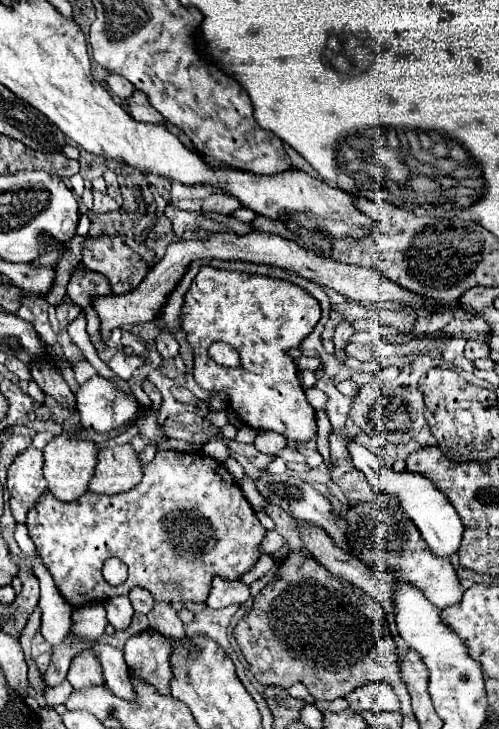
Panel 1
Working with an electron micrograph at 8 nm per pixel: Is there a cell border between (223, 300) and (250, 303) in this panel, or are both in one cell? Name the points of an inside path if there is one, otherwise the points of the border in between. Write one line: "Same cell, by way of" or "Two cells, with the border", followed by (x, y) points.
Same cell, by way of (232, 309)

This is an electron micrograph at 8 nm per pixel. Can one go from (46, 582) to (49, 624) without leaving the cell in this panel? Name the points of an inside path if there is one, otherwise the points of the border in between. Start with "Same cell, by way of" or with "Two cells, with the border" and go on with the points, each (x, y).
Same cell, by way of (49, 603)

